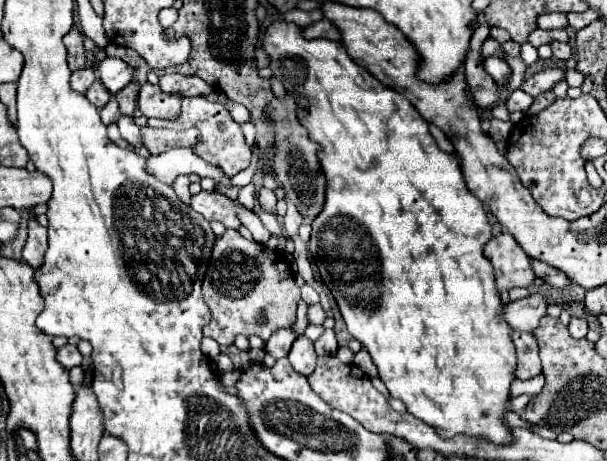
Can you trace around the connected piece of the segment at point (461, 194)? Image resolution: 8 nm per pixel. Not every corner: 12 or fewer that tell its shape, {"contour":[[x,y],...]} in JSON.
{"contour":[[265,33],[309,251],[391,397],[509,445],[483,203],[339,41]]}

